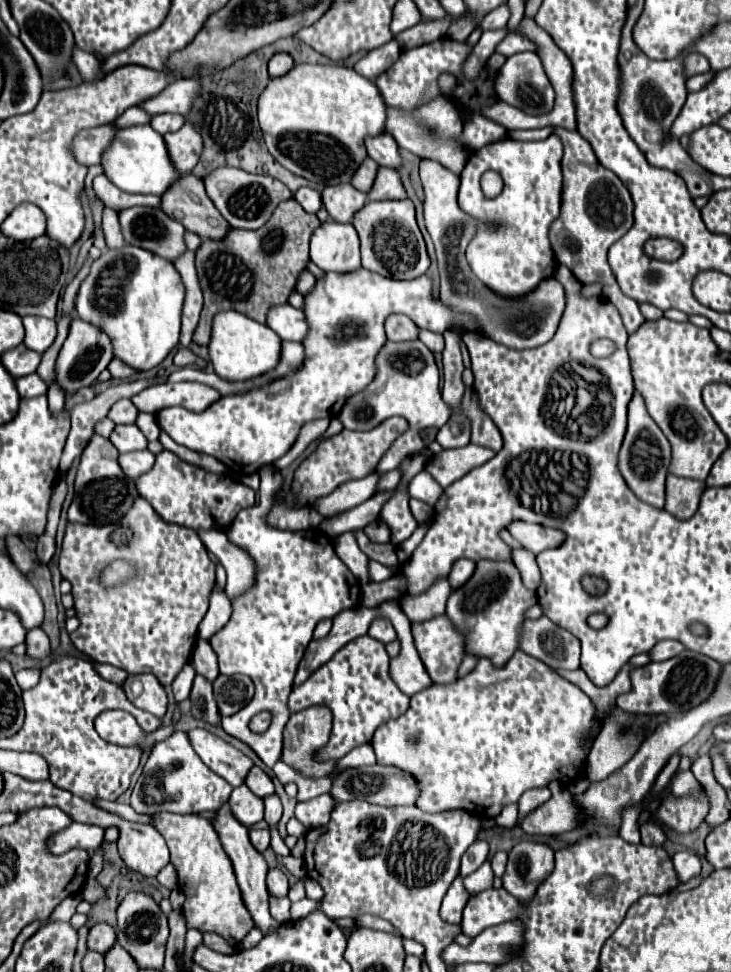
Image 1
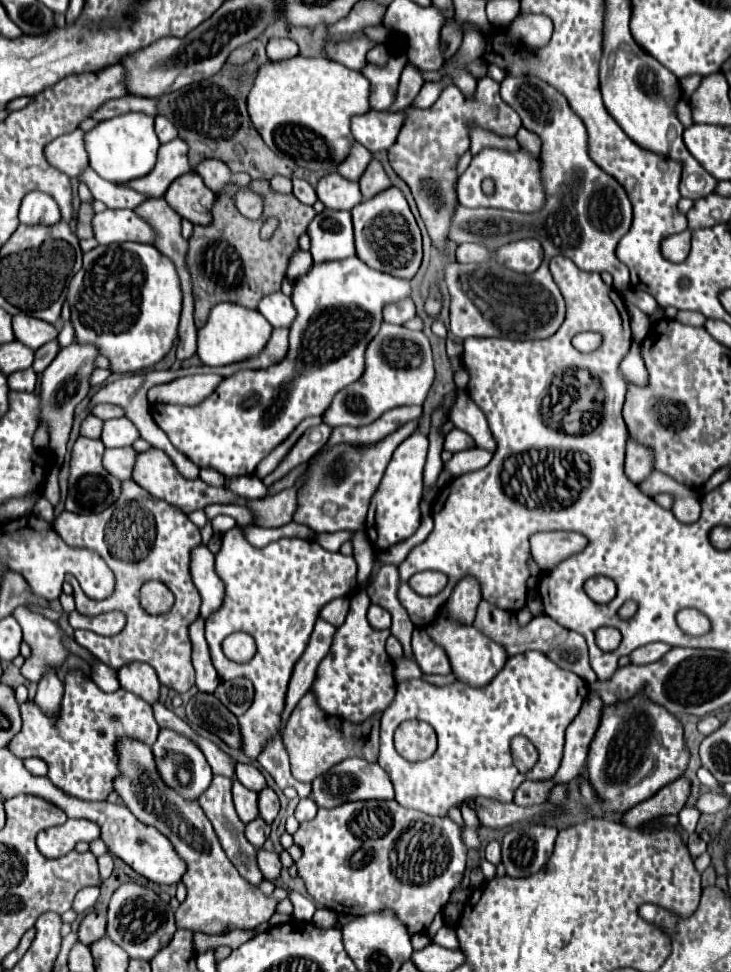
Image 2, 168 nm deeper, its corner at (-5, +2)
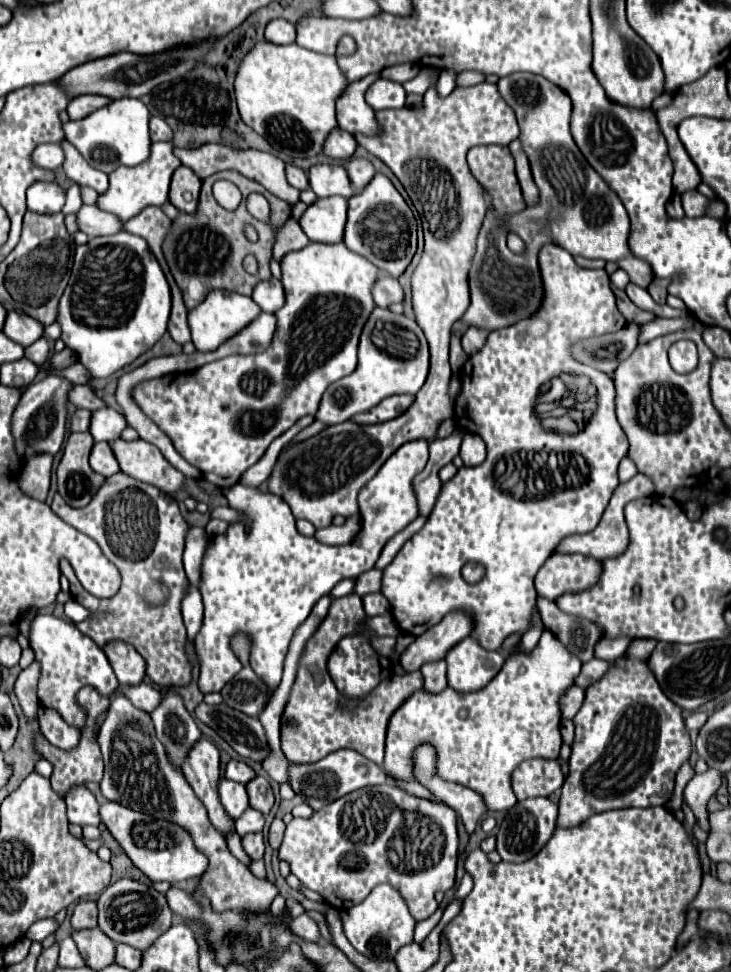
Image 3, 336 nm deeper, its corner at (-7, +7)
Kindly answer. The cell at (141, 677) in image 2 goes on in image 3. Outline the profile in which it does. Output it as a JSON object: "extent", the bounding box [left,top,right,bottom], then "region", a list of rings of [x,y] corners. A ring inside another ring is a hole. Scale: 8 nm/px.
{"extent":[105,642,147,686],"region":[[[121,642],[107,644],[105,654],[121,686],[139,686],[145,680],[147,676],[145,660],[141,654],[137,654],[135,648],[129,648],[129,644]]]}

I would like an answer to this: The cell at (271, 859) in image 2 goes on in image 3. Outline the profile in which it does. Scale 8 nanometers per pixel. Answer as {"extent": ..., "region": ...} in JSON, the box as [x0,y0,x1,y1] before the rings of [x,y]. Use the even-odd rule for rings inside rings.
{"extent":[241,834,265,860],"region":[[[249,834],[241,838],[245,852],[253,858],[253,860],[261,860],[265,854],[265,842],[263,842],[263,834]]]}

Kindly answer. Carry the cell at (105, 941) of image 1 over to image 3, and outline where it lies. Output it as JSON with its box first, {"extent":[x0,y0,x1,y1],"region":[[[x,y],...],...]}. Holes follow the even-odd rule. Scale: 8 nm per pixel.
{"extent":[71,900,97,930],"region":[[[87,900],[79,902],[71,916],[73,930],[85,930],[85,928],[97,928],[97,904]]]}

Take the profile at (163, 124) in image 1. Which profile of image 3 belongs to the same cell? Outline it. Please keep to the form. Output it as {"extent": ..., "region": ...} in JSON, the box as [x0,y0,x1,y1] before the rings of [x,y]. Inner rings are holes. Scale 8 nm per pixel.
{"extent":[149,118,173,142],"region":[[[151,118],[149,122],[149,128],[151,128],[151,140],[153,142],[159,142],[159,140],[173,140],[173,130],[169,128],[169,124],[161,118]]]}

